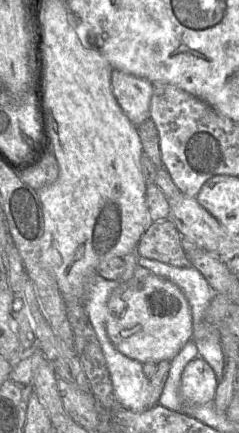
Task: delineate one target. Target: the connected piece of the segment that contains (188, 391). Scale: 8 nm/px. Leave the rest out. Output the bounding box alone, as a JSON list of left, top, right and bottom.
[180,356,218,405]

